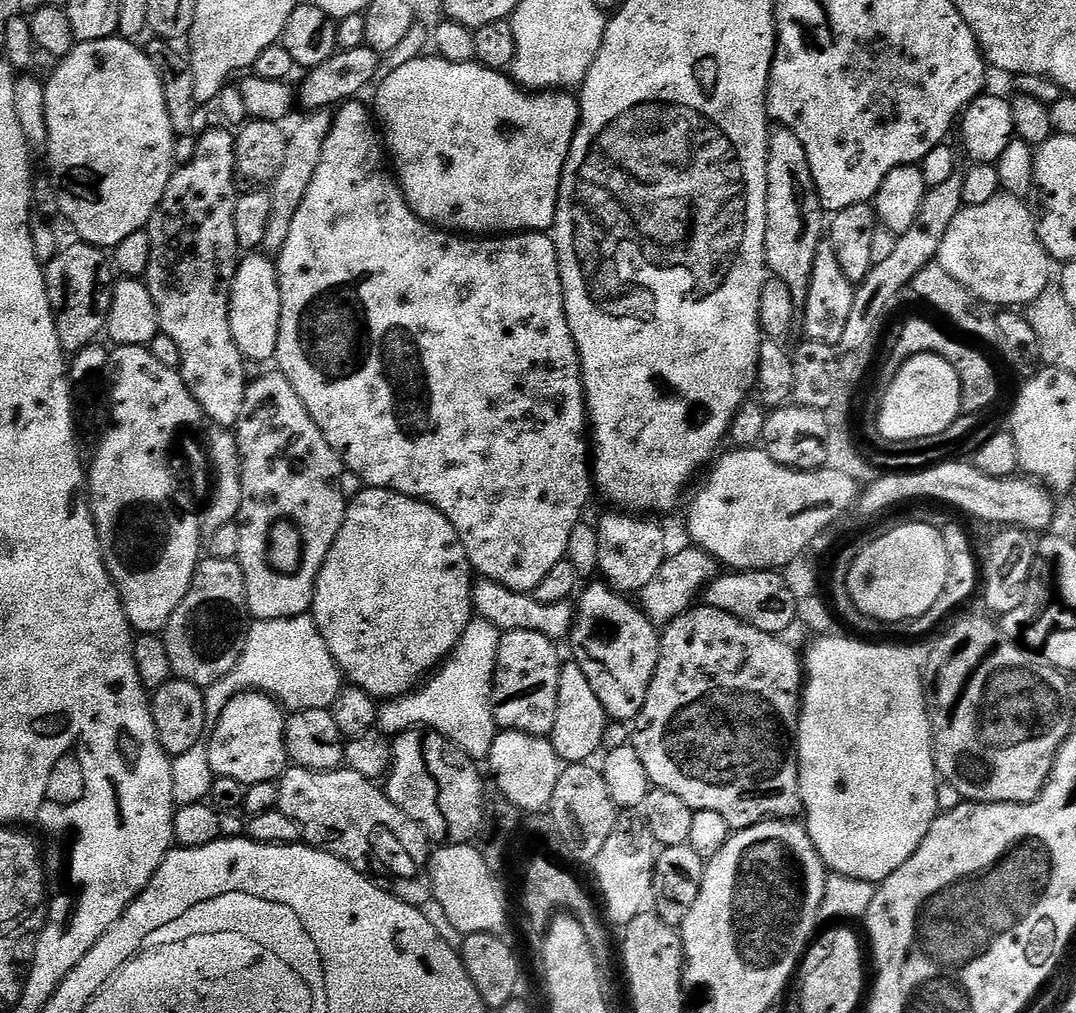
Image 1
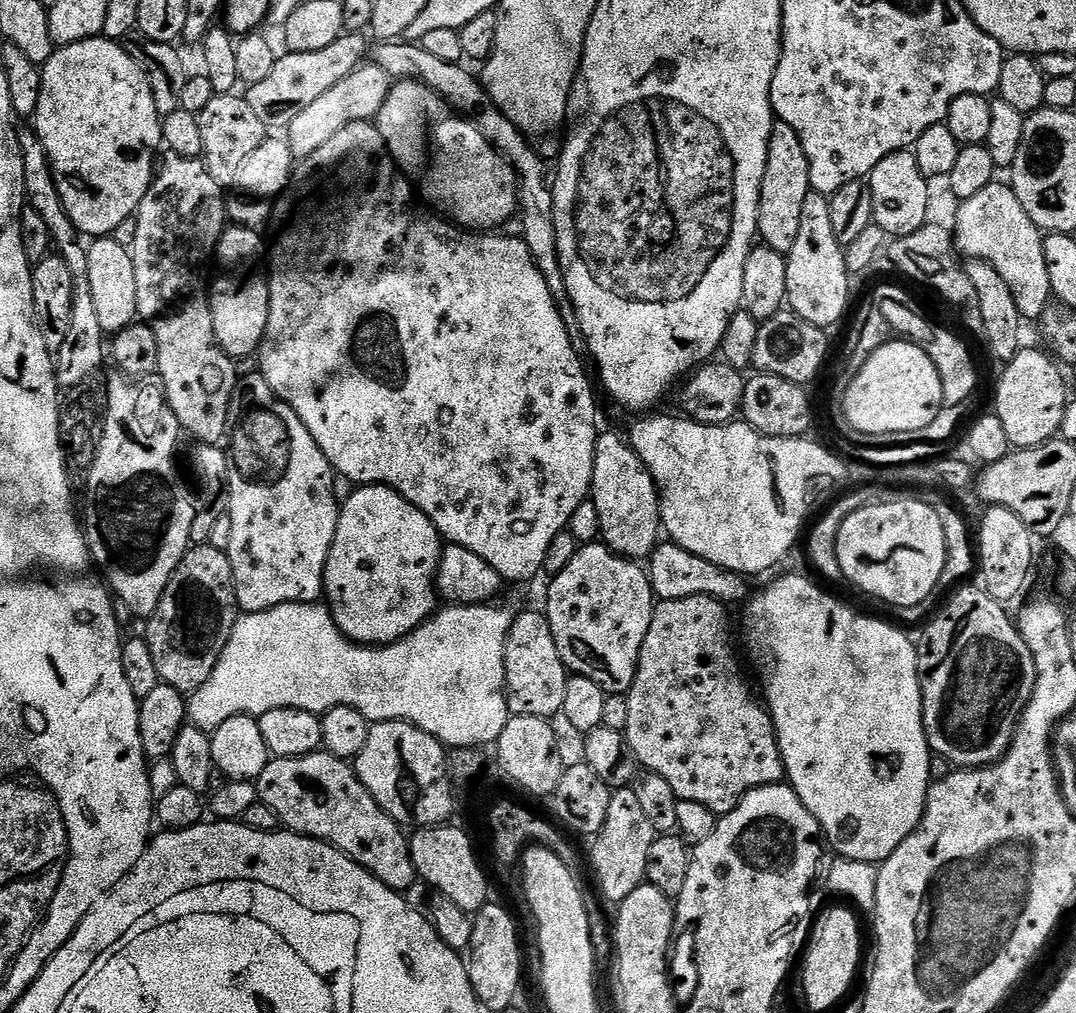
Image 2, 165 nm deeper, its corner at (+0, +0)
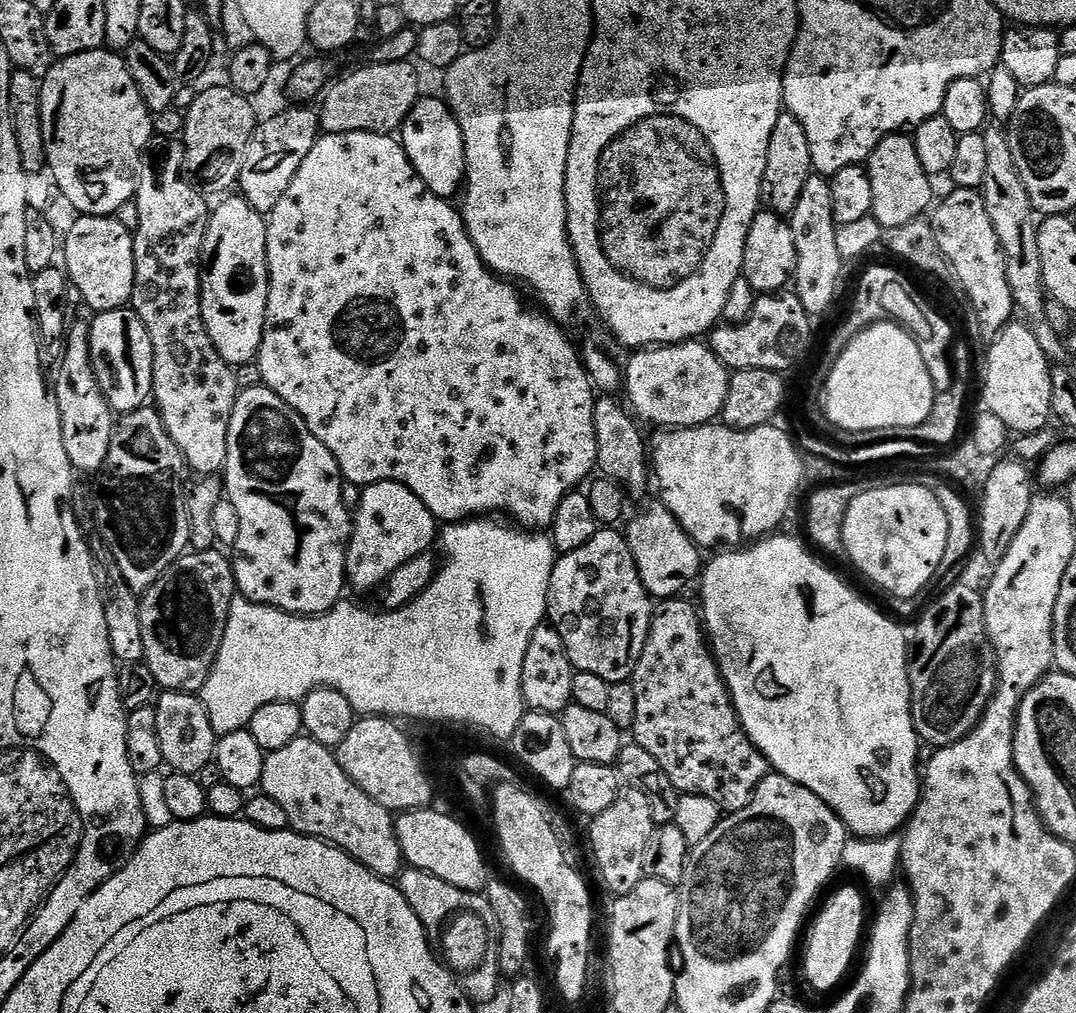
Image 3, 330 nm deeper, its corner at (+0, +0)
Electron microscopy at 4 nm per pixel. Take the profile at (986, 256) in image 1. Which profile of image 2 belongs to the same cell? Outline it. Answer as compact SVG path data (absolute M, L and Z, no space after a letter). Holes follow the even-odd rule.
M993 182L981 193L959 201L954 230L960 233L954 243L968 260L981 260L998 270L1018 302L1025 321L1039 321L1053 303L1050 270L1044 253L1044 236L1040 227L1026 214L1016 192L1007 183Z

